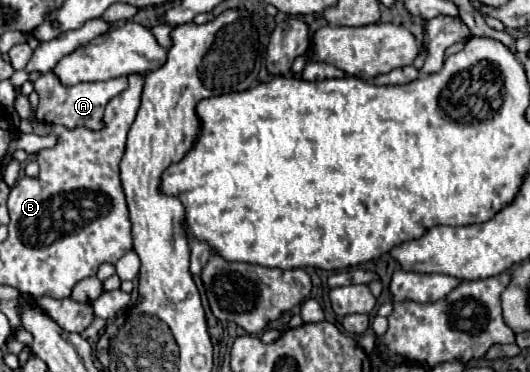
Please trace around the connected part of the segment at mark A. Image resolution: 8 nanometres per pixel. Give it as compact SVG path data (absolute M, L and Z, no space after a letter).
M54 73L40 75L38 81L34 83L36 93L40 95L40 103L36 107L36 119L44 123L58 123L68 129L76 127L86 127L90 131L100 131L104 127L104 109L108 101L122 91L128 89L128 79L126 77L116 77L104 83L78 83L78 85L62 85L60 79Z

